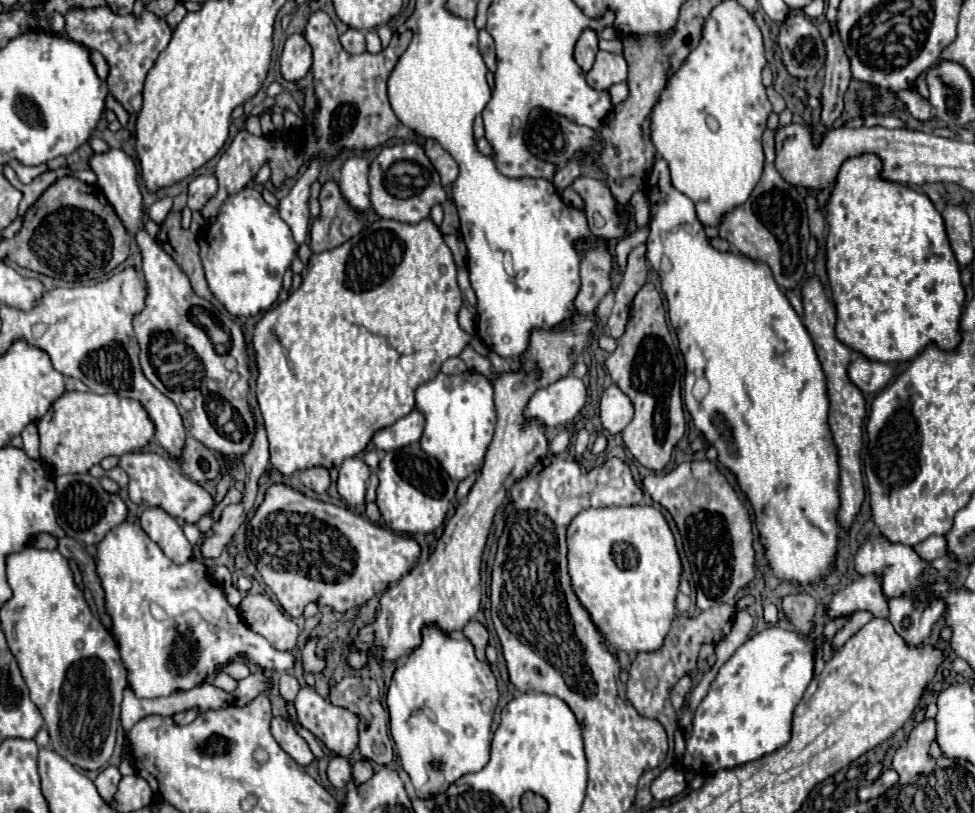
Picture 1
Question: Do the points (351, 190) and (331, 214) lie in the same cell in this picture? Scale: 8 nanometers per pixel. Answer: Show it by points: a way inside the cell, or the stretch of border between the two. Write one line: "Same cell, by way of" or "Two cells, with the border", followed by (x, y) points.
Two cells, with the border (337, 180), (338, 186), (340, 187), (340, 192), (342, 193), (344, 200), (346, 200), (346, 202), (356, 212), (359, 212), (362, 216), (364, 216)

